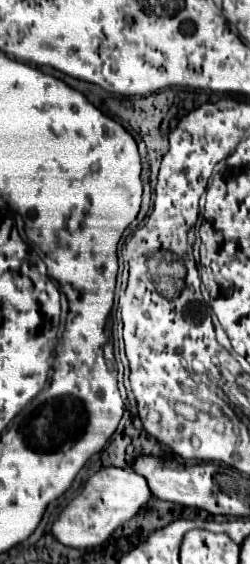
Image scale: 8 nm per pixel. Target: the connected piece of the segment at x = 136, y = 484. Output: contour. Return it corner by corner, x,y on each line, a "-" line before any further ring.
104,468
88,478
84,490
62,510
62,514
52,524
52,536
72,548
92,548
110,538
110,534
130,520
140,506
150,500
152,494
142,476
126,468

